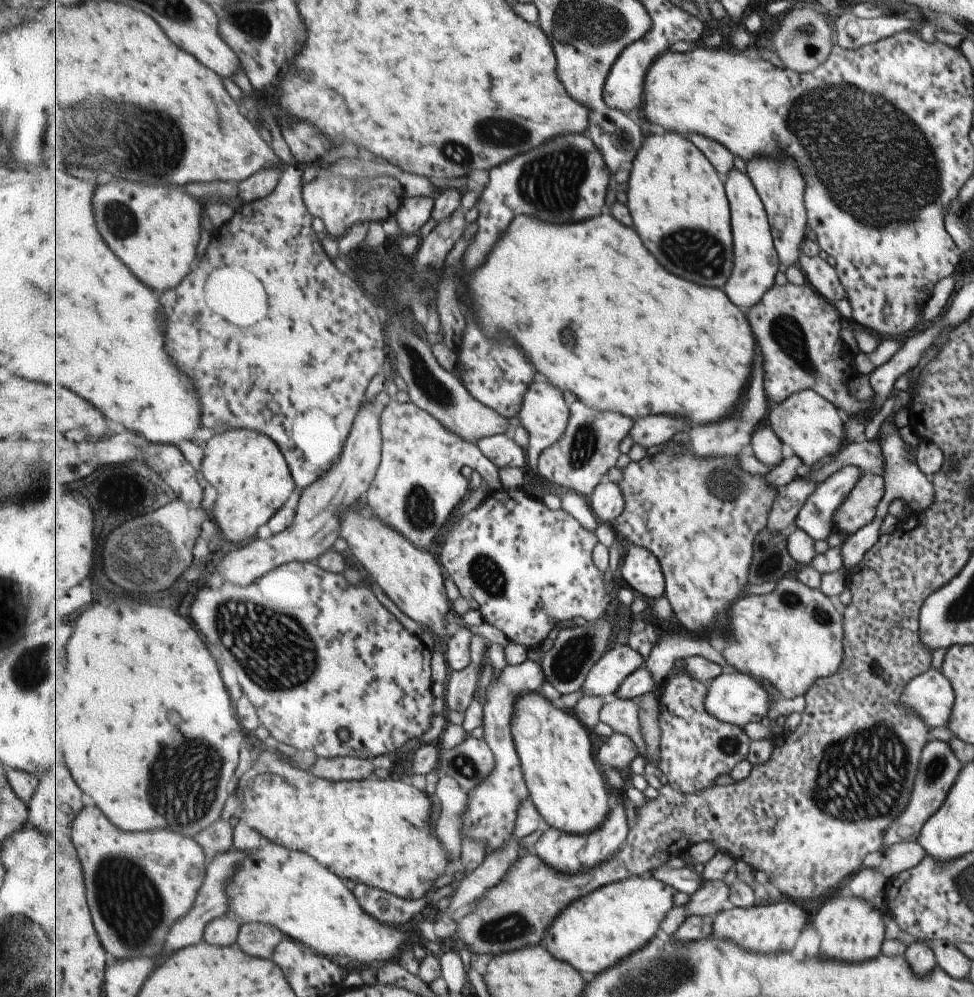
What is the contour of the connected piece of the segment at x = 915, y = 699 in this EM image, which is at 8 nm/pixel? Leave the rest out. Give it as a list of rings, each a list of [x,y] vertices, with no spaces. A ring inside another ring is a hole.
[[[927,669],[910,680],[899,696],[899,704],[923,720],[928,728],[945,726],[954,696],[940,669]]]

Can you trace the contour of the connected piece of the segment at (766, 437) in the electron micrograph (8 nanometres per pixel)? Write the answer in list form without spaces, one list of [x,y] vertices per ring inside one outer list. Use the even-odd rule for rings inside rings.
[[[764,424],[756,428],[752,436],[752,450],[754,456],[767,466],[779,466],[785,460],[783,456],[783,441],[777,433]]]

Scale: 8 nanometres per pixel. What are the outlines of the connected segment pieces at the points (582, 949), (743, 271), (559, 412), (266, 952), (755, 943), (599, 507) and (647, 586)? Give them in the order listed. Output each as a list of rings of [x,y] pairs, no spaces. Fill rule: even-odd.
[[[632,876],[607,884],[567,906],[543,938],[545,947],[561,962],[569,962],[581,974],[601,974],[660,935],[661,924],[675,906],[675,890],[655,876]]]
[[[733,168],[724,183],[732,209],[735,244],[735,270],[725,285],[724,291],[733,304],[746,312],[761,302],[765,294],[768,294],[769,290],[777,285],[776,278],[781,261],[773,238],[768,209],[765,208],[764,200],[761,200],[760,193],[757,192],[753,180],[749,178],[748,172],[743,173]]]
[[[544,378],[537,379],[529,386],[529,392],[523,400],[523,406],[517,418],[520,425],[529,432],[531,436],[531,444],[529,445],[529,464],[533,468],[537,468],[538,460],[541,453],[547,450],[549,446],[559,443],[561,436],[564,436],[566,429],[568,428],[569,420],[571,419],[571,405],[565,402],[563,398],[563,391],[559,390],[557,386],[553,386],[551,382],[547,382]]]
[[[252,922],[241,924],[237,944],[251,956],[272,960],[273,953],[287,936],[277,926]]]
[[[791,899],[786,902],[759,902],[751,908],[734,907],[721,911],[716,915],[712,934],[719,940],[733,940],[745,950],[753,950],[759,954],[777,954],[791,952],[807,924],[807,914],[803,908],[795,906]]]
[[[604,482],[590,496],[590,509],[597,521],[613,527],[626,507],[626,494],[619,483]]]
[[[633,543],[624,544],[624,561],[620,572],[622,578],[635,594],[647,598],[659,598],[666,593],[664,569],[657,556]]]

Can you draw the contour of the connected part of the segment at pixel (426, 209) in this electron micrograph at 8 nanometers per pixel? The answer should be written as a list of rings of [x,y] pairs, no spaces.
[[[415,196],[409,197],[401,204],[396,220],[402,236],[417,234],[427,220],[432,218],[435,210],[436,197]]]

